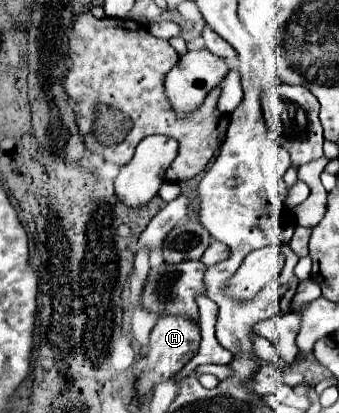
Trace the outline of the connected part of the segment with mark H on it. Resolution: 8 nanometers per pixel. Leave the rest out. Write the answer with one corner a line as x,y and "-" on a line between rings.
161,315
151,331
149,361
137,379
135,385
137,393
139,395
151,393
159,381
171,379
199,351
199,343
201,343
201,331
193,319
187,319
185,315

